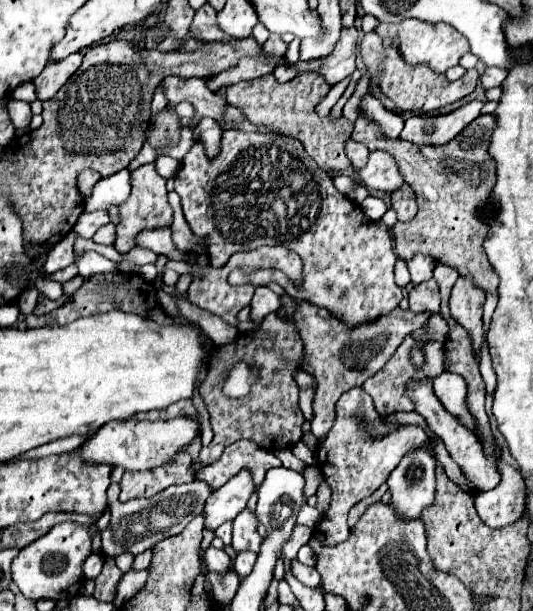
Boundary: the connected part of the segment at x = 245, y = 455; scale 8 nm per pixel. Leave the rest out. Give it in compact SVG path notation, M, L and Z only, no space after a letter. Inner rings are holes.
M237 441L233 445L229 445L221 459L203 467L197 473L197 479L203 479L207 483L211 483L213 489L219 489L223 483L227 483L227 479L231 479L231 475L239 473L241 469L249 469L253 475L255 485L259 485L267 473L267 469L271 467L281 467L281 459L275 457L275 453L265 451L261 447L257 447L251 441Z

